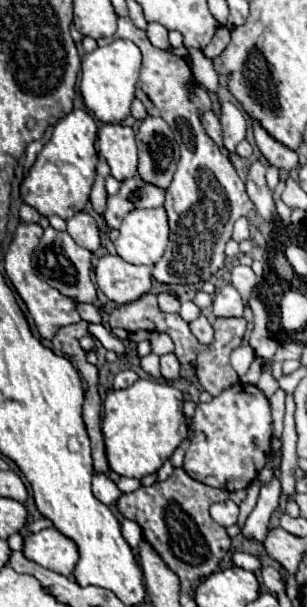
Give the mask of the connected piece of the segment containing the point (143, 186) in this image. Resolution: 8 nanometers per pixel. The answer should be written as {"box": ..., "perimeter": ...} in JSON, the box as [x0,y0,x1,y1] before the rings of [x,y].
{"box":[103,176,165,228],"perimeter":[[[133,176],[121,182],[121,188],[115,196],[107,198],[107,208],[103,216],[109,228],[119,228],[127,212],[135,208],[163,206],[163,198],[165,190],[159,190],[159,186],[151,186],[149,182],[143,182],[143,178]]]}

